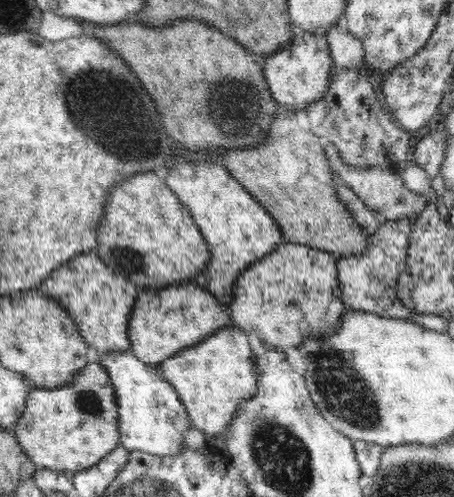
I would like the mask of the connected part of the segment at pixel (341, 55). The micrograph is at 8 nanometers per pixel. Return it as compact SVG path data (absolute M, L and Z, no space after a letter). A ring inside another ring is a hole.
M343 23L332 25L325 37L336 68L360 68L364 64L363 42L350 33Z

